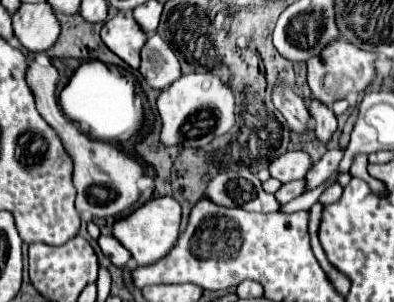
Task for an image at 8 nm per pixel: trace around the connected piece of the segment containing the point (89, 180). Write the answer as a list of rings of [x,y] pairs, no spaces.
[[[29,62],[27,84],[35,94],[37,110],[39,110],[39,114],[43,114],[47,124],[57,130],[59,138],[63,140],[63,146],[67,148],[67,154],[73,160],[73,184],[77,190],[75,206],[81,214],[89,214],[93,218],[119,216],[121,212],[129,210],[139,200],[141,190],[137,186],[137,180],[143,176],[143,168],[137,160],[129,158],[127,154],[117,150],[113,144],[101,142],[101,140],[91,140],[87,134],[83,134],[75,128],[75,124],[59,108],[57,80],[59,80],[59,74],[53,66],[43,68],[37,62]]]

